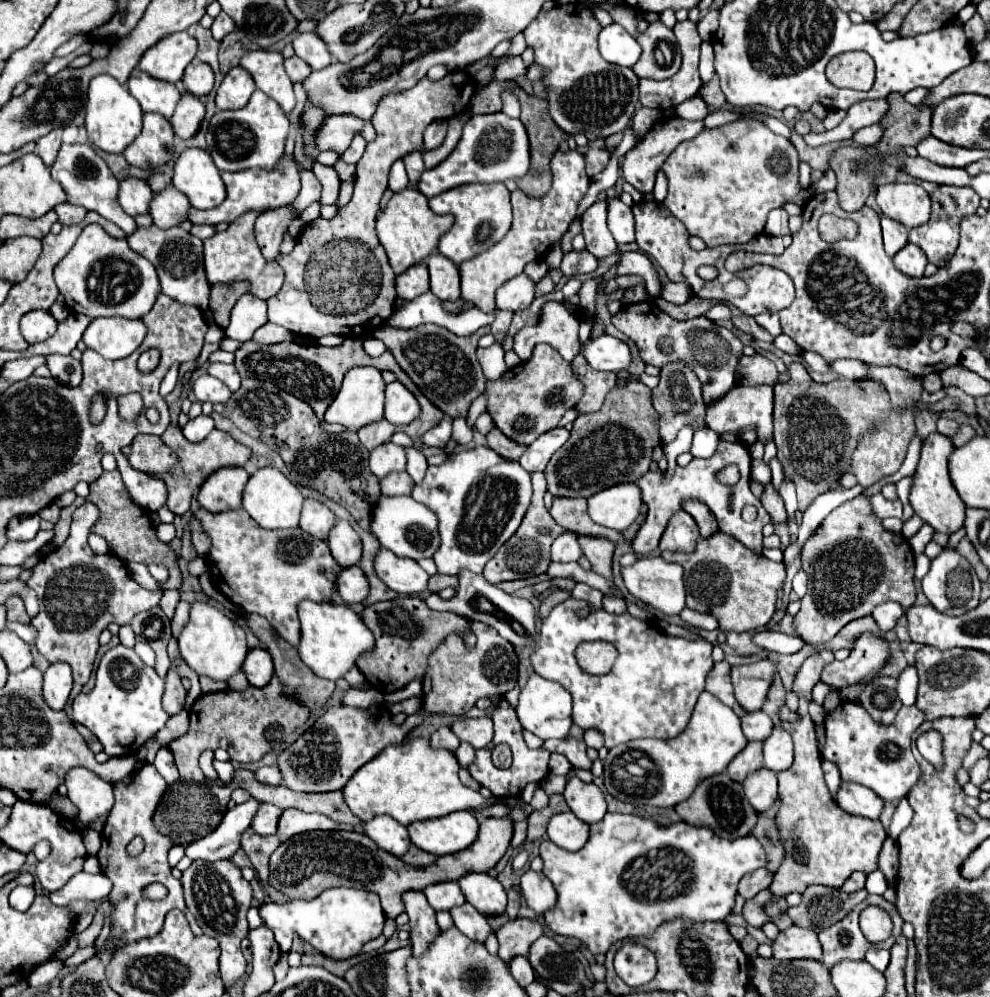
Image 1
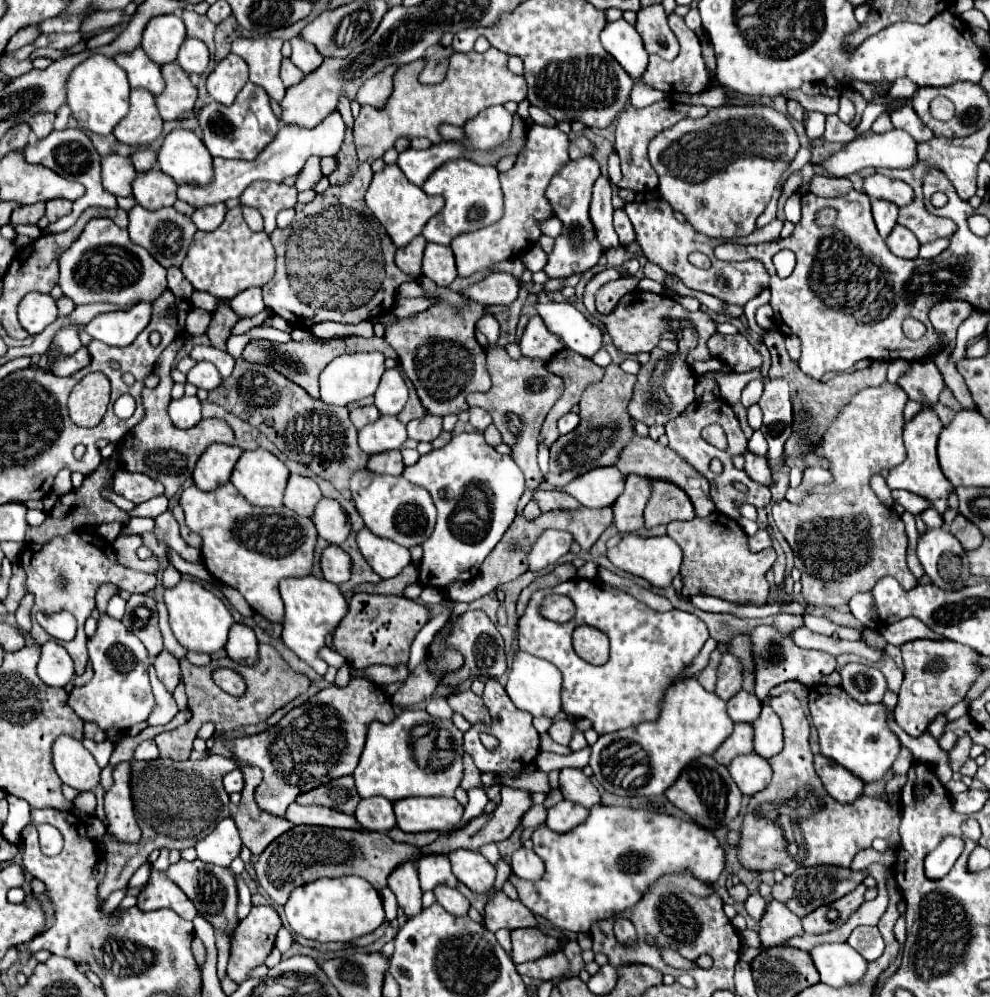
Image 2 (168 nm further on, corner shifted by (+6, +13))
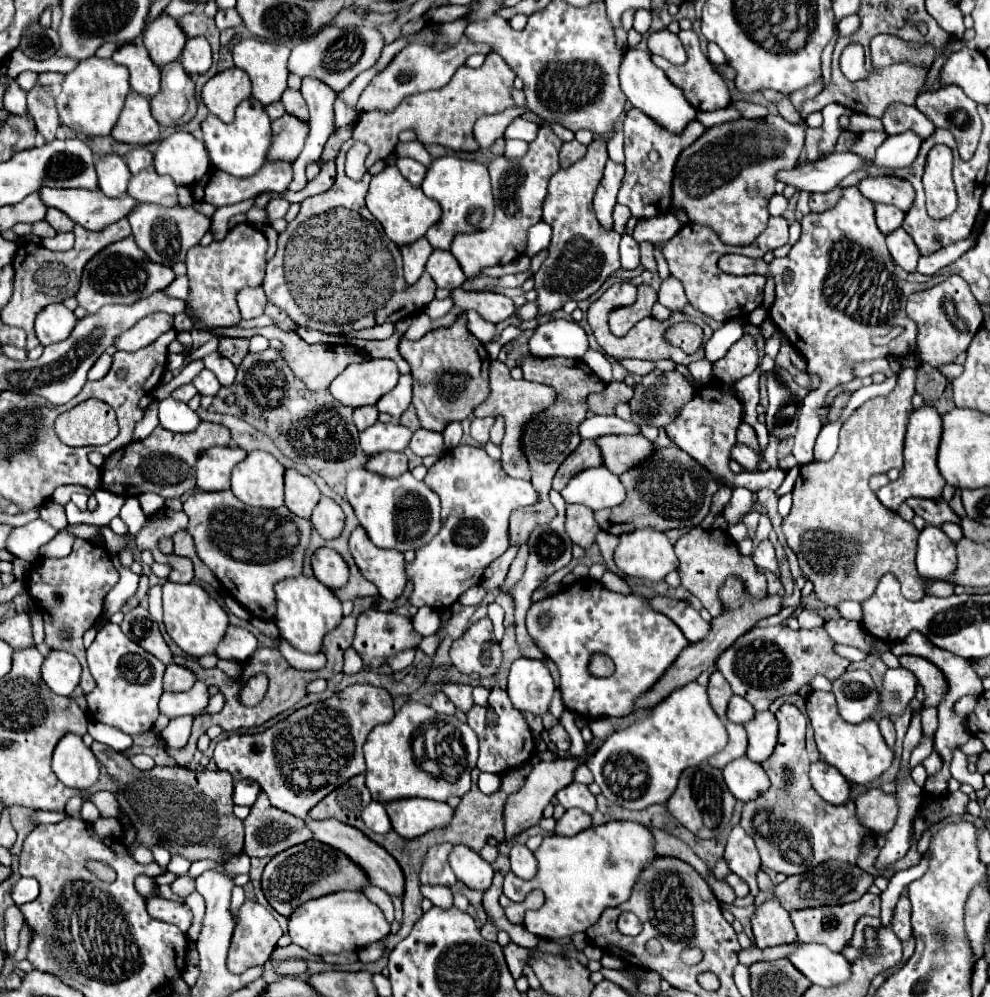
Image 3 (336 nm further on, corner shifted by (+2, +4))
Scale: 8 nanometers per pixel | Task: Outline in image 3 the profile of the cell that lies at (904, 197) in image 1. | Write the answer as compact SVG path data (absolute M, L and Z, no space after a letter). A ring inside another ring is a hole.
M878 176L878 178L864 178L858 184L860 192L872 200L874 204L894 204L900 210L908 210L914 202L914 188L908 180L896 176Z

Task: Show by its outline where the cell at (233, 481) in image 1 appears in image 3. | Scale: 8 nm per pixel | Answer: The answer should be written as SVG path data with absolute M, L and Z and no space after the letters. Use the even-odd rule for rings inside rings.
M216 446L216 448L204 450L196 462L198 488L206 492L228 490L232 468L244 458L246 458L246 452L242 448Z

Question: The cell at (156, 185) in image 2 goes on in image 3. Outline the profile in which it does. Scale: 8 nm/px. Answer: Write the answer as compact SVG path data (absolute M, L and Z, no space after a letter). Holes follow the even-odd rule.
M142 170L130 178L128 194L138 202L152 202L158 206L176 206L176 184L170 176L160 176L154 170Z

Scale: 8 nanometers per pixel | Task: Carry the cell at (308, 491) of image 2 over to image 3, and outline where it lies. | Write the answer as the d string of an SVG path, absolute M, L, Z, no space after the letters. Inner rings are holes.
M286 468L284 472L284 490L286 490L286 508L300 518L310 518L316 502L322 496L314 480L300 474L294 468Z

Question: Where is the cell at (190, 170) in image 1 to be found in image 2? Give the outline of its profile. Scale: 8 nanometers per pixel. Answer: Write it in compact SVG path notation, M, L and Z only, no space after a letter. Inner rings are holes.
M174 129L166 135L158 151L160 169L178 185L202 187L212 181L214 165L202 139L186 129Z

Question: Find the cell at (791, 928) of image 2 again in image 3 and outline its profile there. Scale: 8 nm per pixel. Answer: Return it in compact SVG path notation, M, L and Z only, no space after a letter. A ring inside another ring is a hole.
M770 896L760 906L756 906L756 912L752 916L752 932L754 944L758 948L796 942L792 920L776 896Z

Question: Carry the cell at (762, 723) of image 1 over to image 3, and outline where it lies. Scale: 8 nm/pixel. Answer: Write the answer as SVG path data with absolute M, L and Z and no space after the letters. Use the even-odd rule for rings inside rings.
M732 696L730 702L728 702L728 712L726 712L726 718L736 722L736 724L744 724L748 722L748 718L752 718L756 710L752 708L752 704L748 700L744 700L742 696Z

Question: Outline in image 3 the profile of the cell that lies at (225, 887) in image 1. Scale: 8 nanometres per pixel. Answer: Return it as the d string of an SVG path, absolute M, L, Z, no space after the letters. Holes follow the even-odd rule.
M190 874L180 876L180 878L172 884L172 892L174 892L174 894L178 894L180 898L186 898L188 894L192 894L192 892L194 892L194 878L192 878Z

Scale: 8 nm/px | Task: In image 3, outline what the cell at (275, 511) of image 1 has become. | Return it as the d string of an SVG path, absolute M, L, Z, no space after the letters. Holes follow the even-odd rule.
M264 450L248 452L232 470L230 490L248 506L280 508L284 504L284 466Z

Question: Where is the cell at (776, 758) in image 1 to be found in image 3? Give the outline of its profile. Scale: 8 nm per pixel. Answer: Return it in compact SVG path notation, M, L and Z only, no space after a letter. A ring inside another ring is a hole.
M756 712L752 720L744 724L748 732L748 750L746 756L752 762L764 762L776 746L776 734L778 734L778 722L772 712Z

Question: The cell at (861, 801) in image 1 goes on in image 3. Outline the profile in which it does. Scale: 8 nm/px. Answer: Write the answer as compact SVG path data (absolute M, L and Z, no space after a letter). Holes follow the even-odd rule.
M822 760L810 764L810 782L814 790L830 804L842 804L850 796L848 780L834 766Z

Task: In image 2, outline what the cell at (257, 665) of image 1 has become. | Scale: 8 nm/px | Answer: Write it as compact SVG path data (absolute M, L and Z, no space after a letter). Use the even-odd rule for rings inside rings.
M234 623L224 649L228 657L240 665L254 665L258 661L258 639L248 625Z

